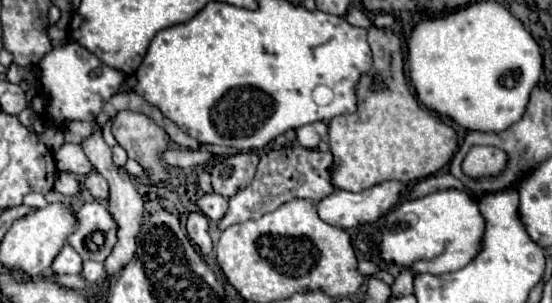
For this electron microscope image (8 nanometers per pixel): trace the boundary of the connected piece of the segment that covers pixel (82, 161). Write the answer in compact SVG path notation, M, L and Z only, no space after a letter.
M64 144L54 152L58 172L72 172L78 176L86 176L92 170L90 160L84 156L84 150L78 144Z

